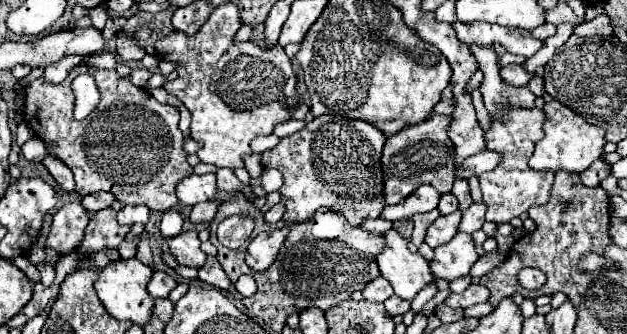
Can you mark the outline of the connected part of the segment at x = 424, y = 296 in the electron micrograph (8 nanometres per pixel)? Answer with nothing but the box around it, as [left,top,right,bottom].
[411,283,437,313]

